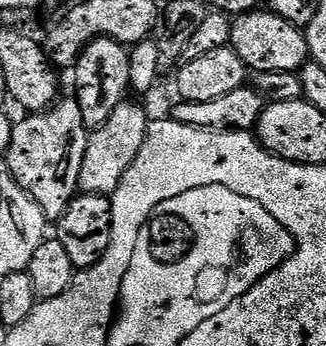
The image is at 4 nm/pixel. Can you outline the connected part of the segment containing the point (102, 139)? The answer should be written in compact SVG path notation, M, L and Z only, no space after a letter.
M123 99L120 105L116 105L116 109L112 109L112 117L108 117L104 125L89 132L78 178L81 194L113 196L114 190L122 183L124 173L128 173L132 161L136 161L146 140L148 118L146 119L145 109L140 104L133 103L132 99Z

